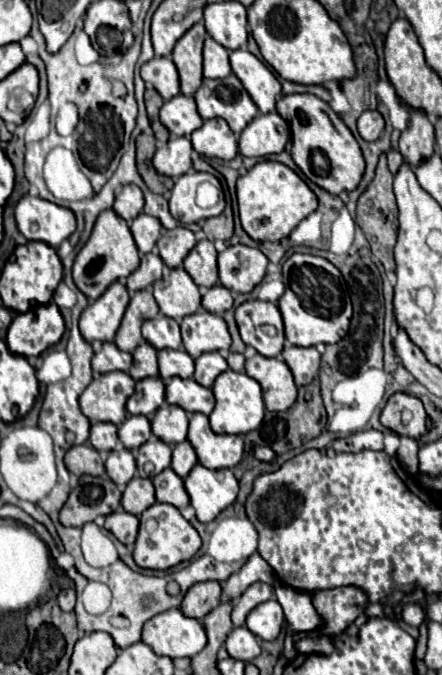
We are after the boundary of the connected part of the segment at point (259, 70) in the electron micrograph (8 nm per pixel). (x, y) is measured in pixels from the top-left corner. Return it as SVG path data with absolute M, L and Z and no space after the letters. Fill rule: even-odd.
M244 48L230 52L230 66L252 96L258 110L262 114L272 112L278 96L282 94L282 86L276 76L252 52Z

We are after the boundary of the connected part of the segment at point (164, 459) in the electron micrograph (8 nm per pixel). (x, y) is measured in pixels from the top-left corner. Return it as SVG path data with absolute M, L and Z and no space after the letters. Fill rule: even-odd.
M152 436L148 442L144 442L138 448L138 456L136 456L136 464L138 464L142 478L148 478L148 474L142 470L146 462L152 462L154 474L160 474L164 468L170 466L170 460L172 460L172 448L168 444L164 444L162 440L156 440L156 436Z

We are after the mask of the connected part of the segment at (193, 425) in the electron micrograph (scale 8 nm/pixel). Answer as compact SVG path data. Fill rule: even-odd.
M192 414L188 426L188 442L196 448L198 462L206 468L232 468L242 460L244 442L240 436L214 434L206 414Z

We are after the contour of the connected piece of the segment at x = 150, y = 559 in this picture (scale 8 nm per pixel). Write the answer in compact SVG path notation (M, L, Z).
M152 504L142 516L140 516L140 532L134 544L134 562L140 568L148 570L168 570L184 560L190 560L202 546L202 540L194 526L184 520L178 508L172 508L172 504Z

